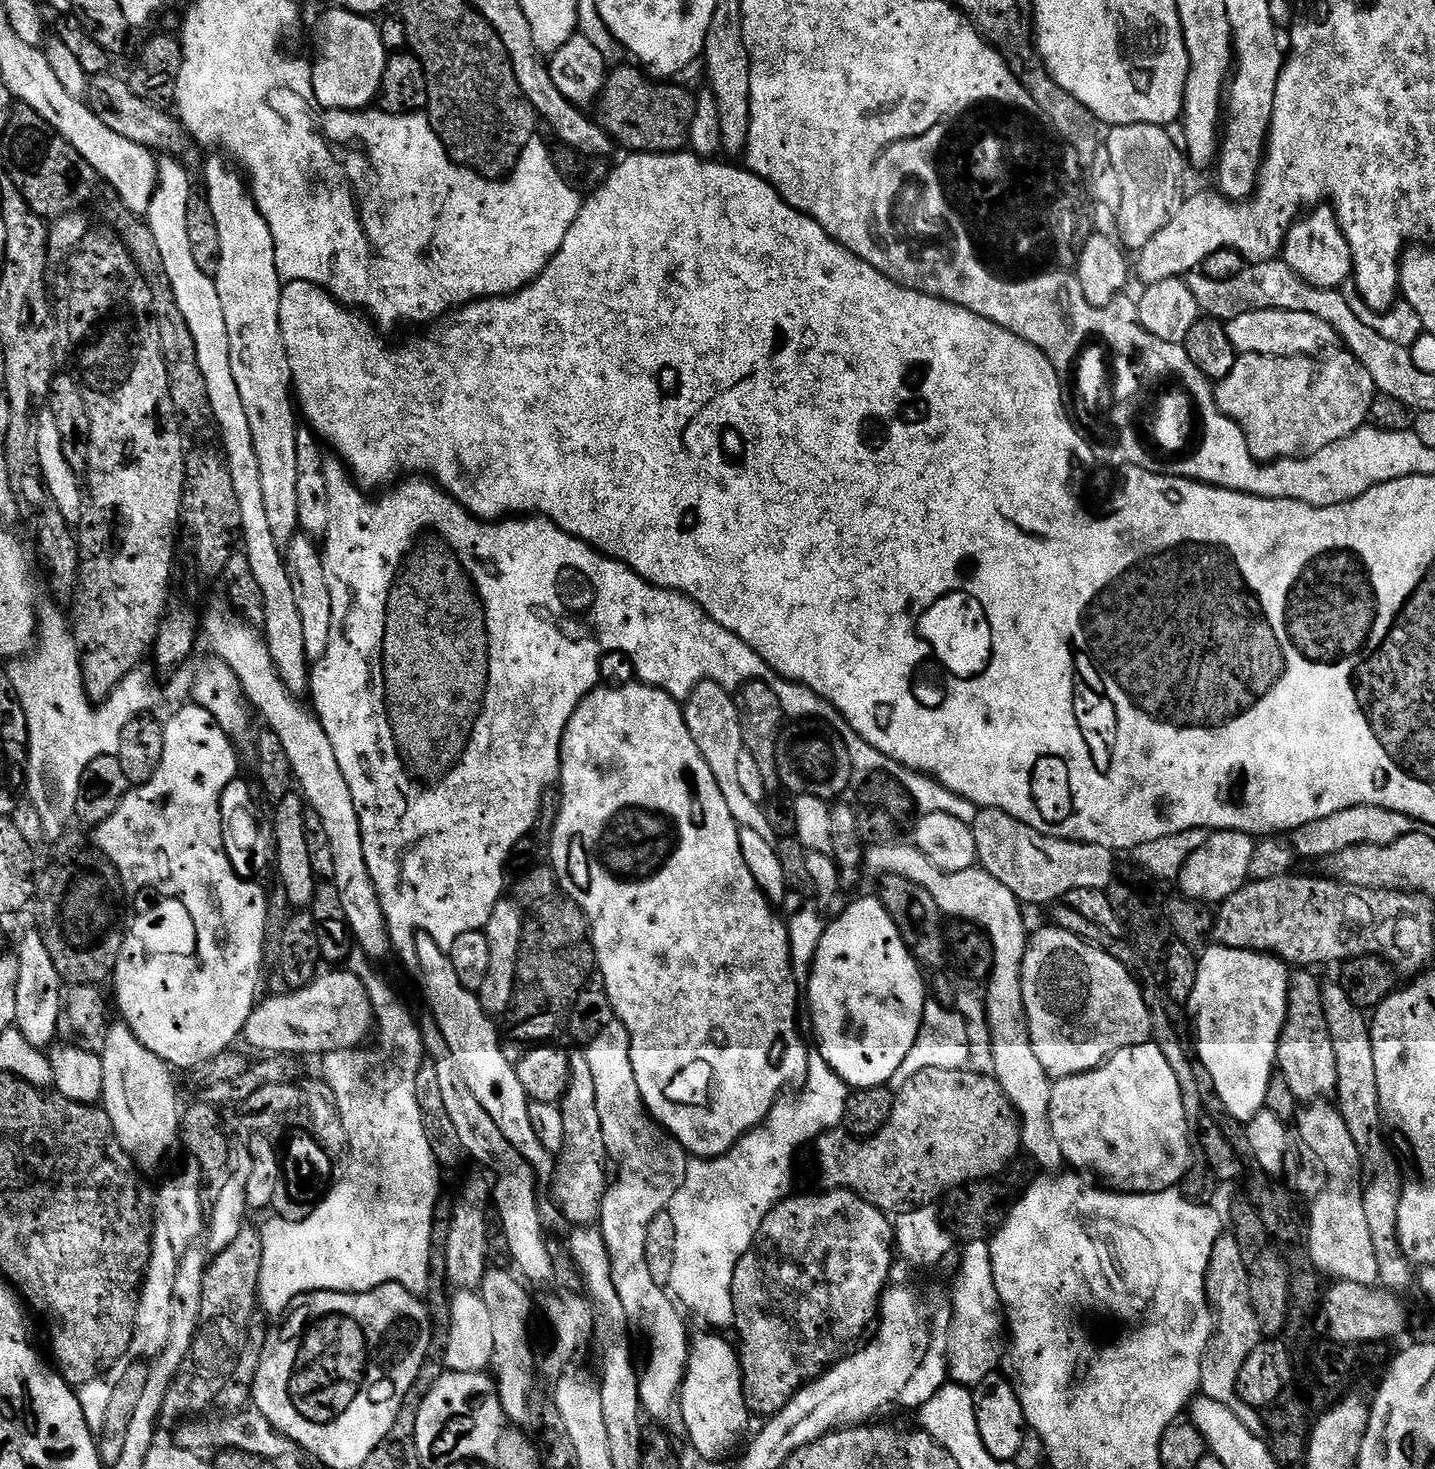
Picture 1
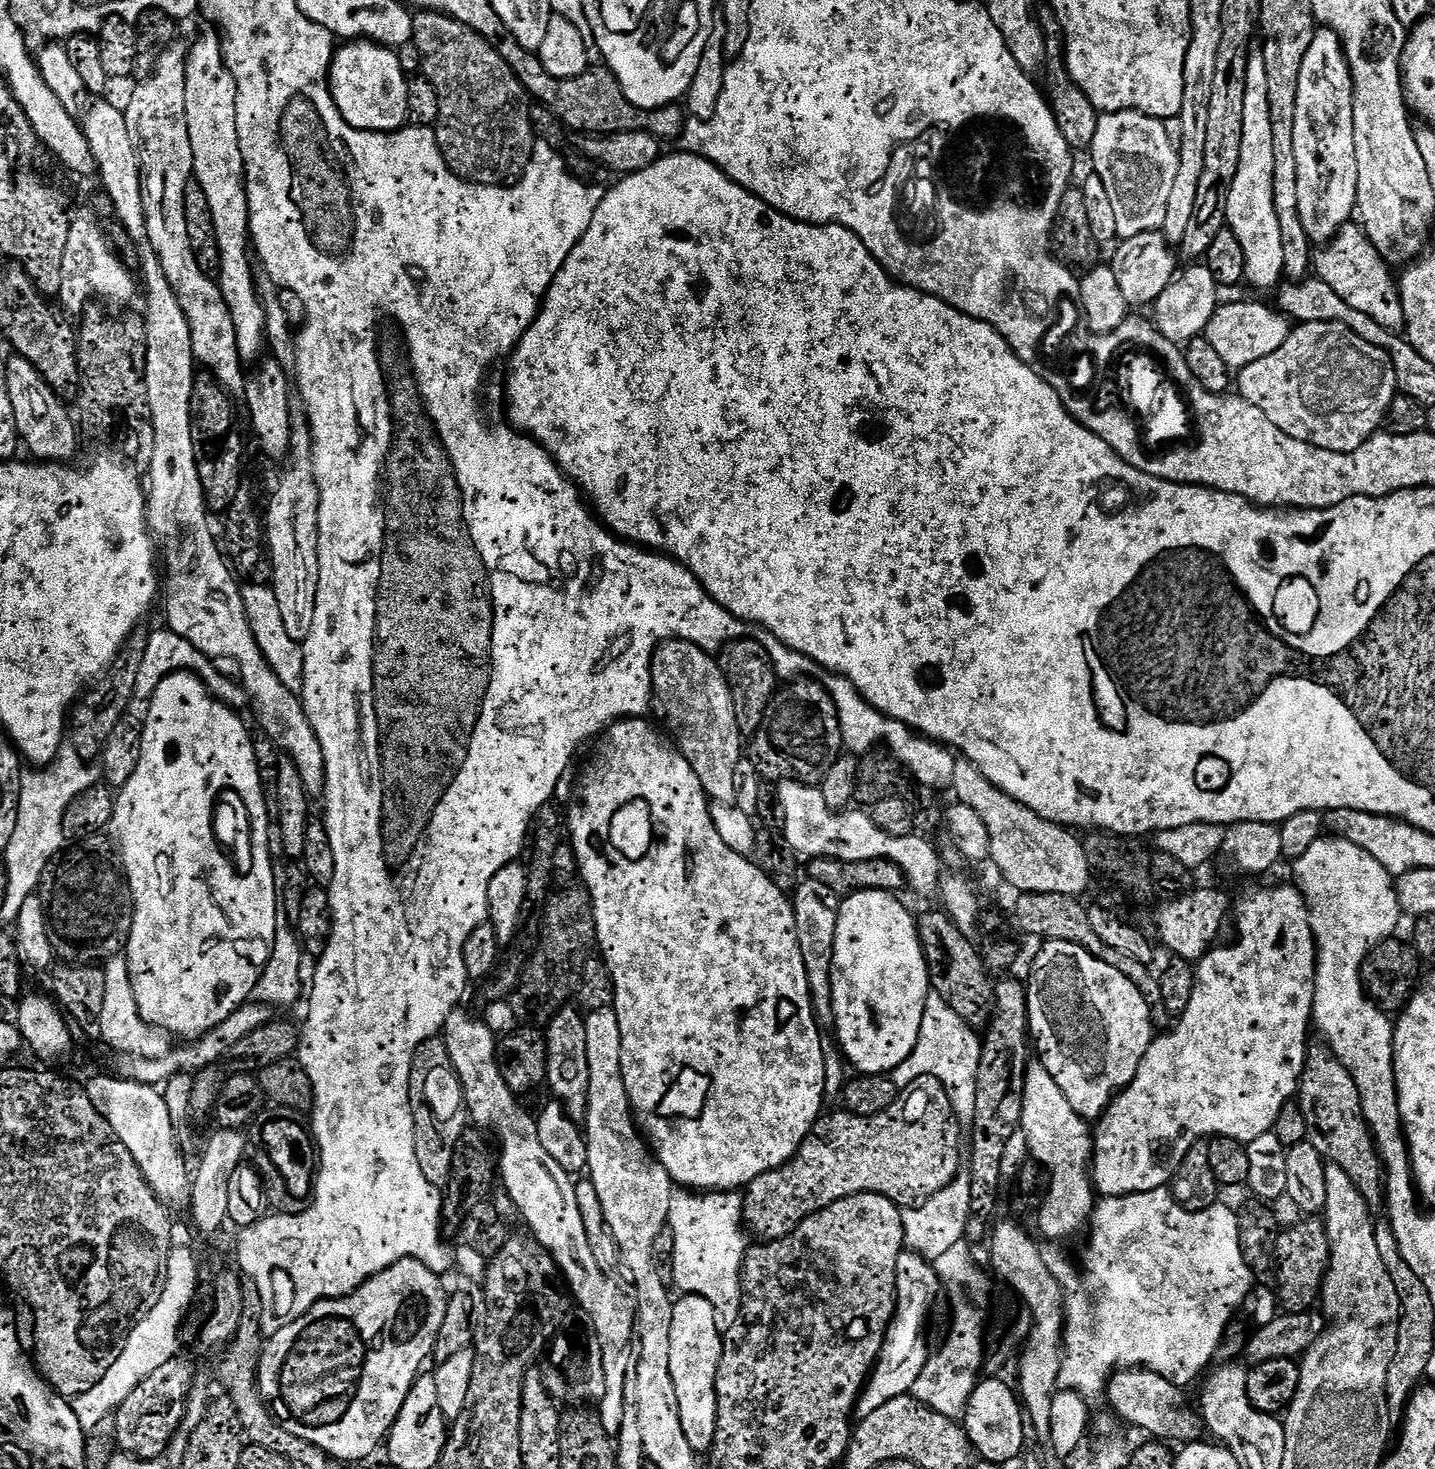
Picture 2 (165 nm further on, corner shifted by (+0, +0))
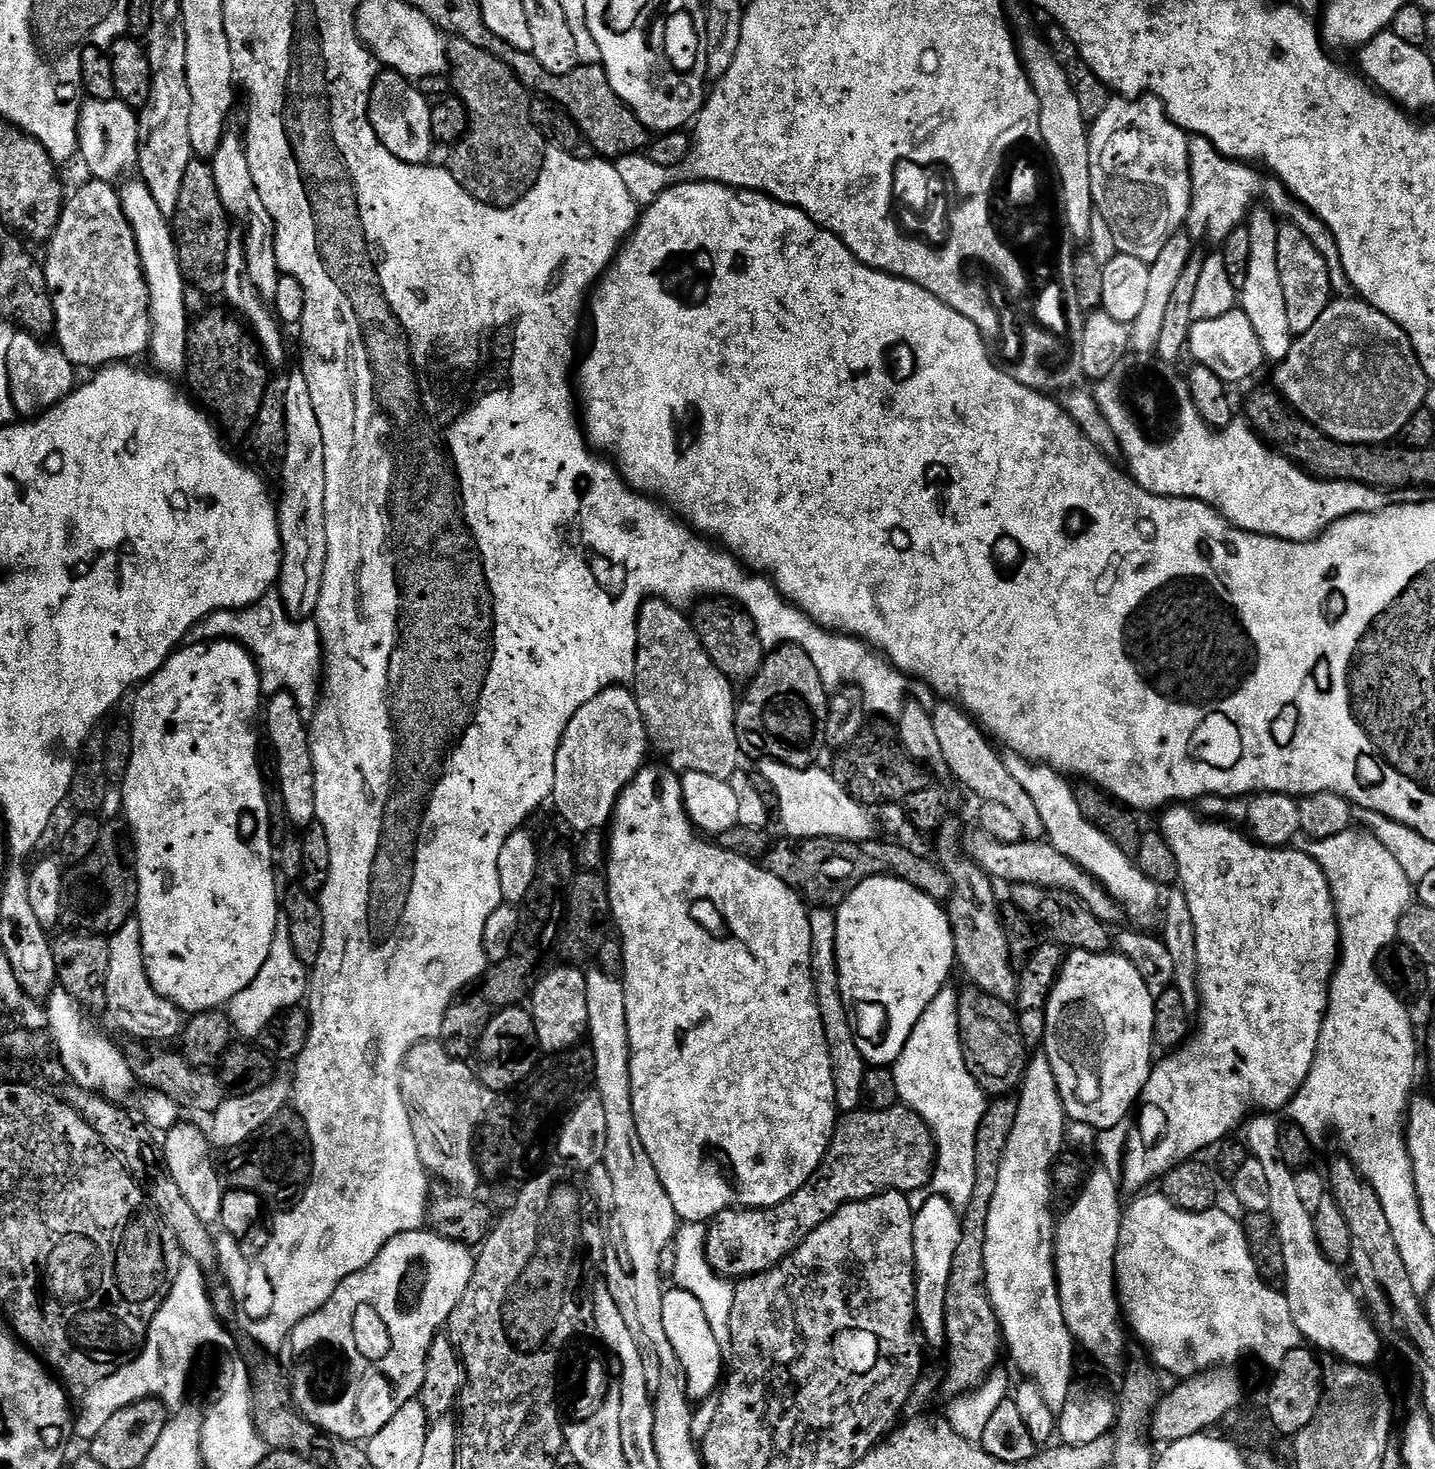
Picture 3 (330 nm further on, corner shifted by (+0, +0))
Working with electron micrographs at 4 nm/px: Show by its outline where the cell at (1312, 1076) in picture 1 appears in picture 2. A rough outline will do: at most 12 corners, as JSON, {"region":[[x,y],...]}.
{"region":[[1309,1043],[1298,1103],[1307,1143],[1350,1174],[1369,1208],[1386,1173],[1358,1086]]}

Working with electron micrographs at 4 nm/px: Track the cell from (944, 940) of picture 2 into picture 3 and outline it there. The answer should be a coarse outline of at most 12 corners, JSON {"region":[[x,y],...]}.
{"region":[[961,987],[964,1061],[992,1098],[1015,1093],[1026,1045],[1009,1001]]}

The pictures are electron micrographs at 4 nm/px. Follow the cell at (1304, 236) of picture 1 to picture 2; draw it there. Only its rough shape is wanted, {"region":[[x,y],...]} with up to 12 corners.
{"region":[[1321,27],[1294,116],[1298,216],[1324,246],[1358,194],[1344,46]]}

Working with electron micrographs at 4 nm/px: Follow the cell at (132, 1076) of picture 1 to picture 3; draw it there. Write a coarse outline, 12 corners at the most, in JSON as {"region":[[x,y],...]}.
{"region":[[139,920],[111,933],[107,1015],[137,1041],[172,1039],[182,1013],[146,974]]}

